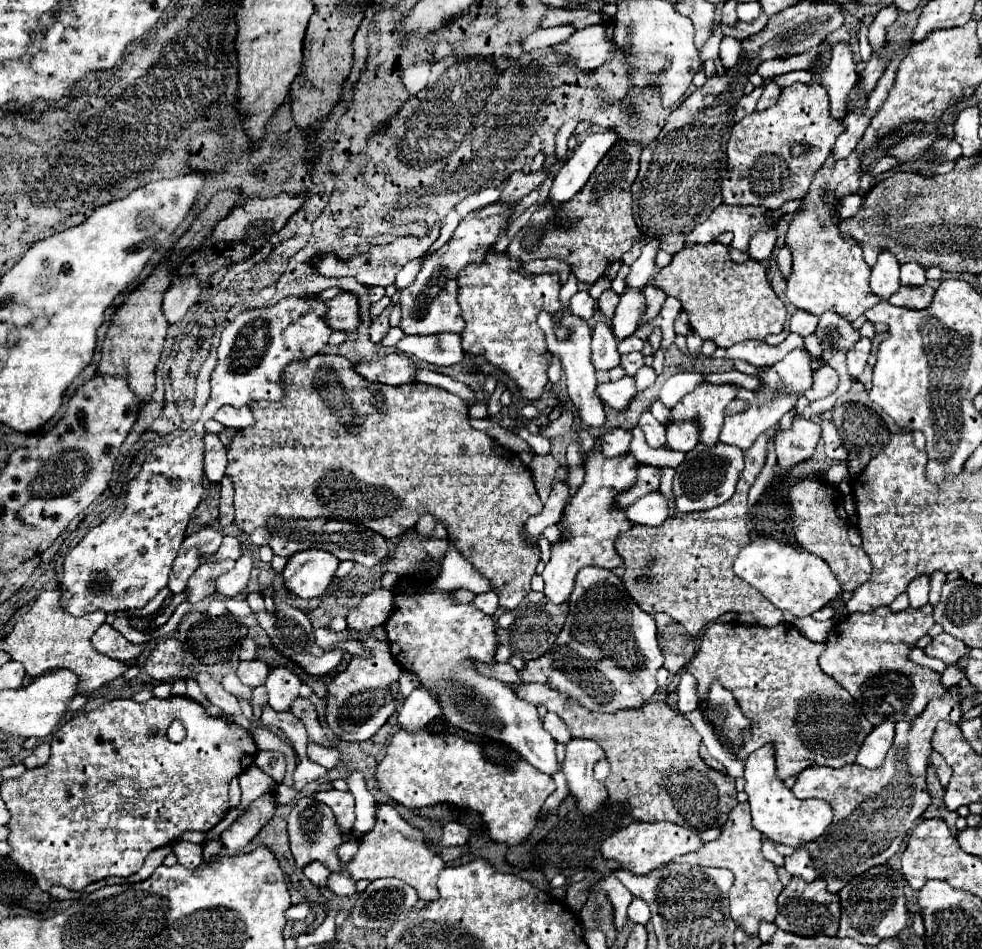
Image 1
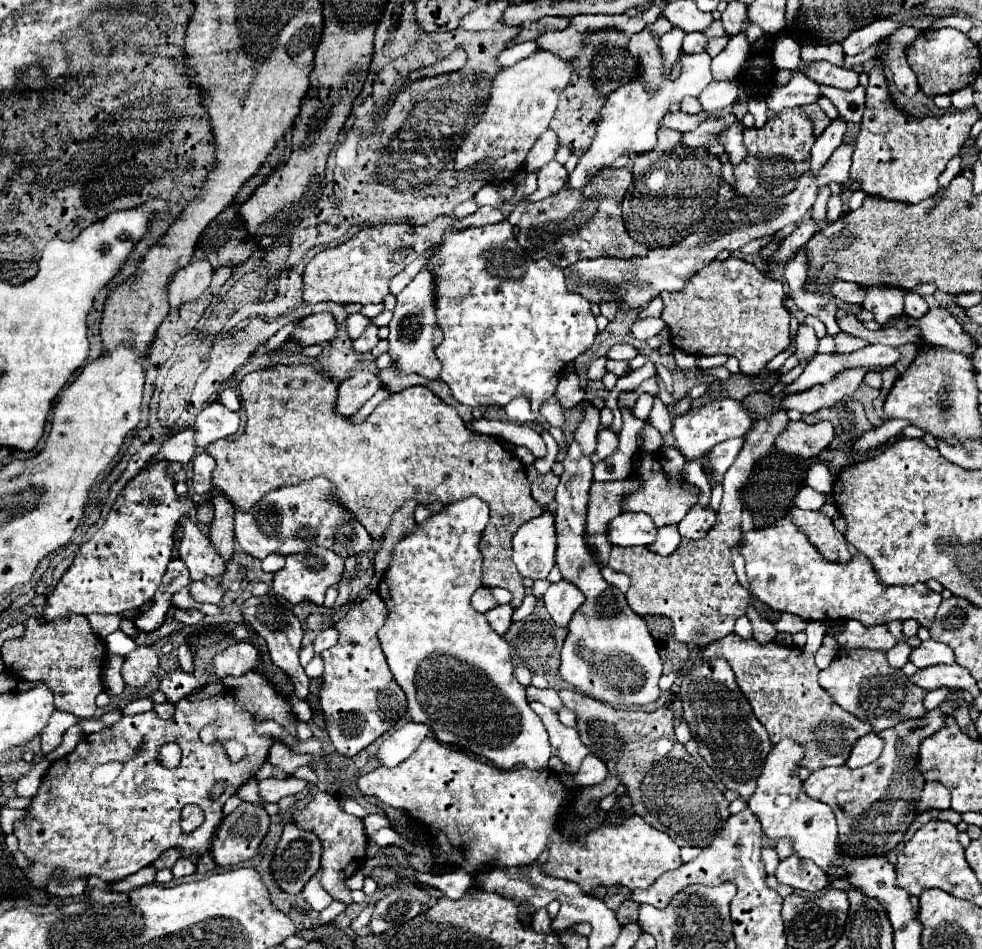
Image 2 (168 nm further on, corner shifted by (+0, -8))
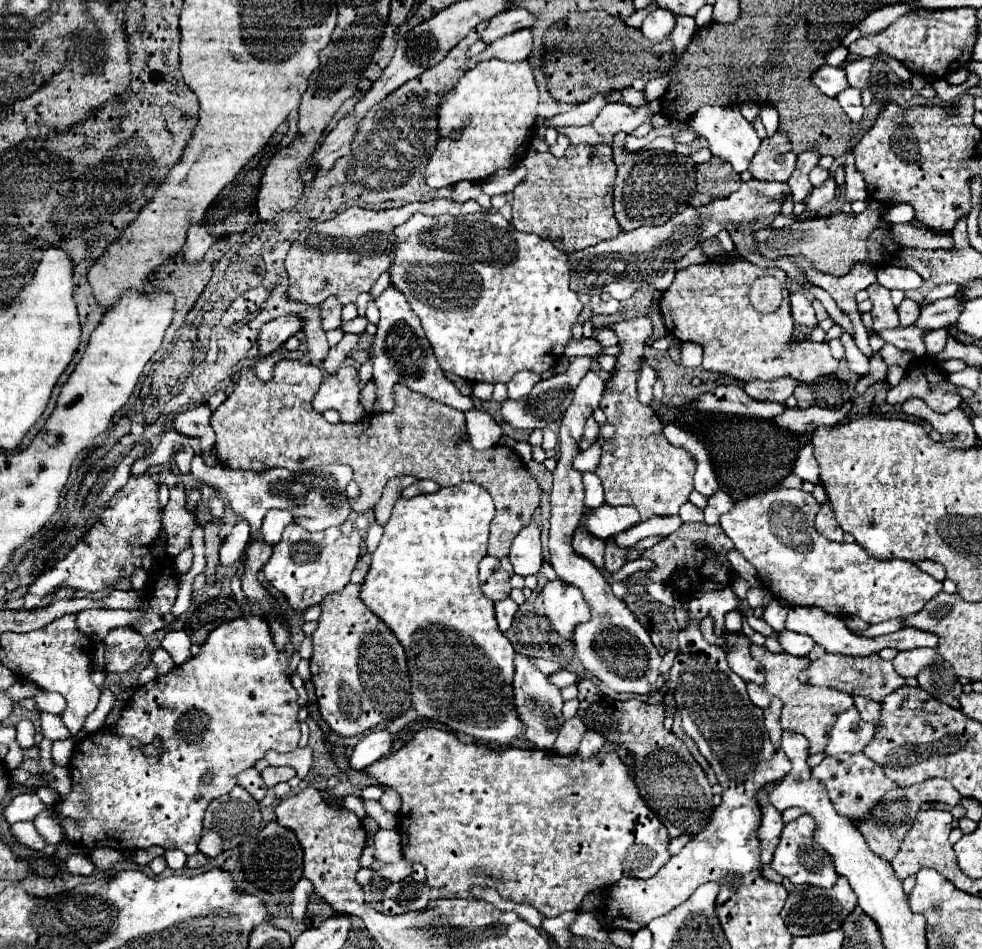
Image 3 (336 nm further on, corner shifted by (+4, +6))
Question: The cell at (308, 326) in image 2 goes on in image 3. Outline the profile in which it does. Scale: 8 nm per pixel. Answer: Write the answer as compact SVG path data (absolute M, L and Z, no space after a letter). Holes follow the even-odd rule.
M283 315L263 325L257 341L259 341L259 353L269 355L275 349L279 349L291 335L297 335L303 329L303 319L299 315Z

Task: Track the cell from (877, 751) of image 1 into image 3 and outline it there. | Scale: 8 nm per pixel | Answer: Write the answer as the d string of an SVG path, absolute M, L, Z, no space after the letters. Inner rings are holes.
M855 707L841 713L837 717L837 723L829 731L829 743L825 747L827 755L837 753L863 753L865 745L875 735L875 725L861 721Z

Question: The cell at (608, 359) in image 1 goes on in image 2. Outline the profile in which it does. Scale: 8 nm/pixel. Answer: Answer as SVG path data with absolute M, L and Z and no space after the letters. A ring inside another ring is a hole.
M599 357L599 359L593 359L587 367L587 377L589 379L601 379L605 375L605 363L607 363L607 357Z

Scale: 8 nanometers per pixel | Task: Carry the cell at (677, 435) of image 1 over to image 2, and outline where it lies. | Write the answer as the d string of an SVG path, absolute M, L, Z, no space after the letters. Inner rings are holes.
M713 399L707 405L697 405L691 407L687 413L675 419L673 423L673 437L677 439L677 445L681 453L687 459L695 459L697 455L703 455L703 451L709 451L709 447L733 439L733 437L743 437L749 429L753 427L751 413L741 401L735 399Z

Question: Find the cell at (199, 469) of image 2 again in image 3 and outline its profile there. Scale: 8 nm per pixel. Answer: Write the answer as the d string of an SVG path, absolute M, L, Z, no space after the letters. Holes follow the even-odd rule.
M183 447L181 451L177 451L175 455L173 455L173 459L175 459L175 465L177 465L177 469L181 471L181 473L191 473L191 459L193 459L193 455L195 455L195 451L191 449L191 447Z

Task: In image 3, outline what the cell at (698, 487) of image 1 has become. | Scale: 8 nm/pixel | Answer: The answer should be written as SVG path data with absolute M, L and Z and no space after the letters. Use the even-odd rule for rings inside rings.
M685 503L685 505L681 505L679 517L683 523L697 523L697 521L703 521L703 511L699 507L695 507L693 503Z

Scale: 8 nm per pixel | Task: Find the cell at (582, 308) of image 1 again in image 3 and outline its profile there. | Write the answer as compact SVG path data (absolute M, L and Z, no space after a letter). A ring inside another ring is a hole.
M415 213L407 223L395 227L395 235L399 241L399 249L395 253L395 261L391 265L391 283L403 291L403 295L409 299L411 309L419 315L421 325L425 329L425 335L435 351L435 357L441 365L443 371L453 373L457 377L467 379L469 383L509 383L511 377L519 371L531 371L531 373L545 373L551 367L557 365L557 359L561 359L565 345L571 341L571 327L577 323L583 305L577 299L577 293L569 289L569 265L567 265L567 253L559 251L551 241L545 241L537 235L527 235L519 233L501 213L479 213L479 215L463 215L463 217L453 217L453 215L421 215Z

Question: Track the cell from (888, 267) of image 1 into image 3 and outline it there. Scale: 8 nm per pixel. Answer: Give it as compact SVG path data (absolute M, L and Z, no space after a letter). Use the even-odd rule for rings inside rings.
M873 283L869 289L869 301L873 303L871 315L873 315L873 331L881 331L881 329L893 329L899 325L899 317L897 317L897 309L891 301L891 291L885 289L879 283Z

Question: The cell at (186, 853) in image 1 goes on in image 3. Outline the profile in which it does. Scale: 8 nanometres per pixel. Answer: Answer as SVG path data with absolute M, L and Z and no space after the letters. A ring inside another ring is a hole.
M169 849L165 853L165 861L167 861L167 867L171 867L171 869L183 869L187 863L187 855L181 853L179 849Z

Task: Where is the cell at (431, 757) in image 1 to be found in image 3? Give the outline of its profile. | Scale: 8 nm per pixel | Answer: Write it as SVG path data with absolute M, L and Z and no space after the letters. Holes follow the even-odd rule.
M427 727L427 729L417 731L413 735L413 739L409 743L405 743L399 751L391 753L389 757L385 757L381 761L375 761L373 765L365 767L363 771L369 777L377 779L379 785L395 789L403 799L401 811L397 813L397 819L399 819L397 831L403 839L403 859L399 863L393 863L393 865L383 865L383 863L371 865L381 879L391 881L391 883L405 879L411 871L411 863L417 861L427 869L427 883L431 887L443 887L449 893L467 891L471 885L495 887L503 897L513 899L517 903L529 903L543 917L555 917L555 915L561 915L565 911L575 911L589 891L593 891L597 887L609 887L621 877L639 877L639 879L653 877L671 857L669 855L671 837L669 837L665 825L651 813L647 803L641 799L633 779L629 777L627 767L619 761L619 755L615 751L607 753L603 761L597 761L597 757L593 757L591 761L583 761L579 755L561 757L561 755L555 755L553 751L541 751L541 749L519 749L519 747L491 749L491 747L475 745L475 743L467 745L467 743L461 743L453 731Z

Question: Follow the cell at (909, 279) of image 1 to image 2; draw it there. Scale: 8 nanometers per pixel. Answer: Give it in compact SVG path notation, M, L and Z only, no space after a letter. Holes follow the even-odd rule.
M905 295L905 315L911 319L921 319L929 311L929 305L921 295Z

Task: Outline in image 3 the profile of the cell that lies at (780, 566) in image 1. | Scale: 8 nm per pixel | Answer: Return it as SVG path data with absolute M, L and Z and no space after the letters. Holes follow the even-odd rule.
M773 489L767 493L757 493L735 503L735 509L721 517L721 527L733 541L735 549L757 569L761 583L787 605L801 607L821 607L837 617L859 615L867 623L881 623L895 617L909 617L919 613L929 599L933 599L943 585L931 575L923 573L915 563L893 559L877 561L867 555L867 551L857 543L833 543L817 533L813 521L819 511L819 503L811 493L801 489Z

